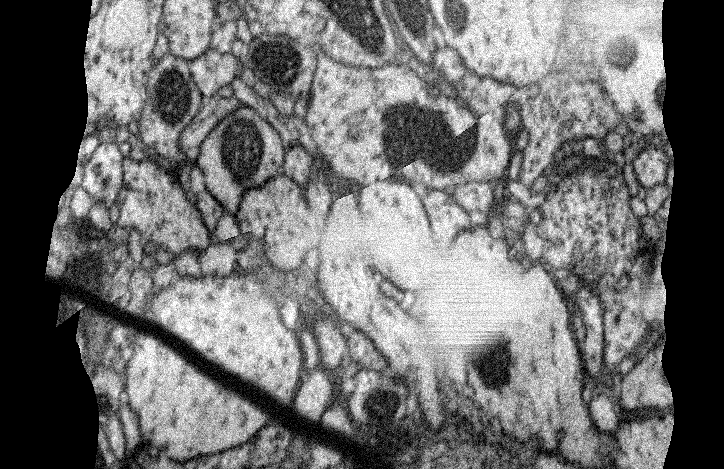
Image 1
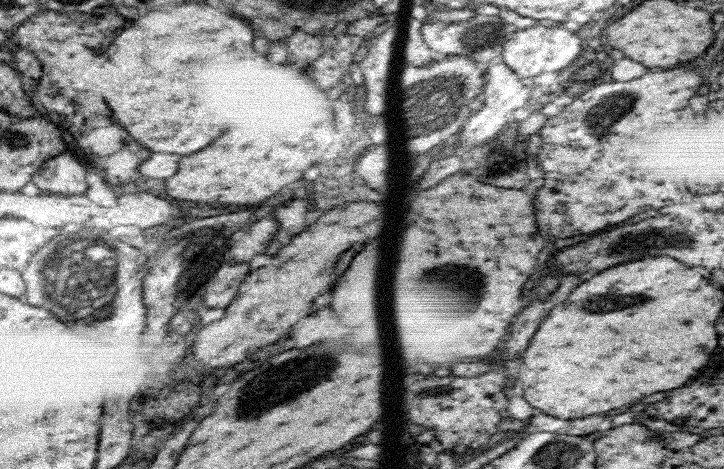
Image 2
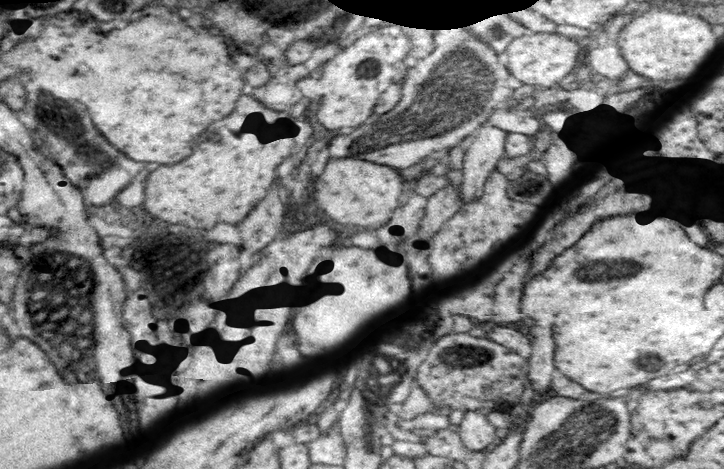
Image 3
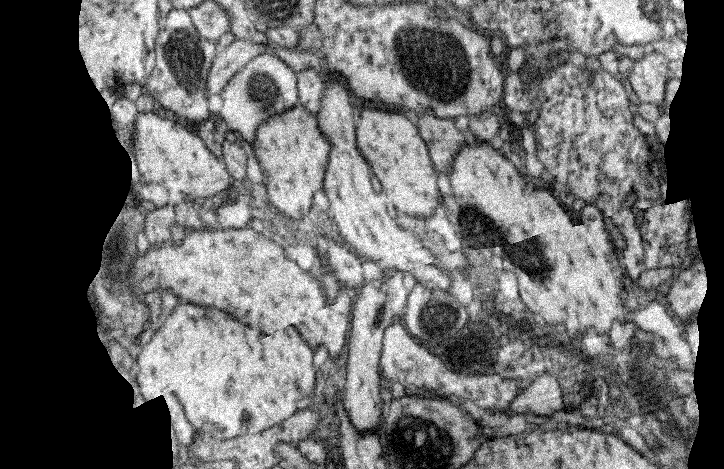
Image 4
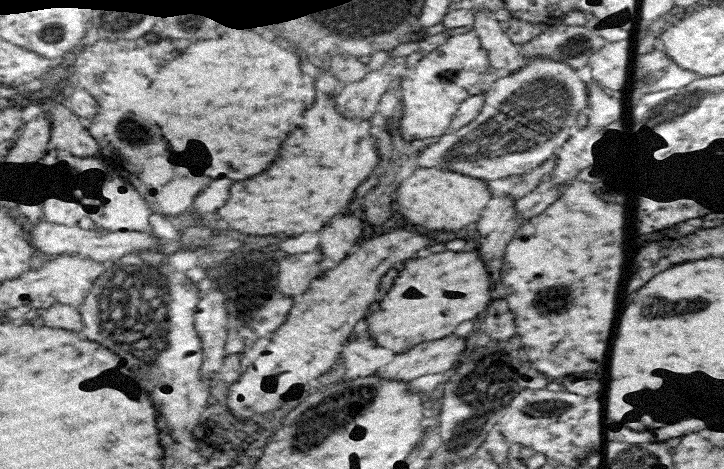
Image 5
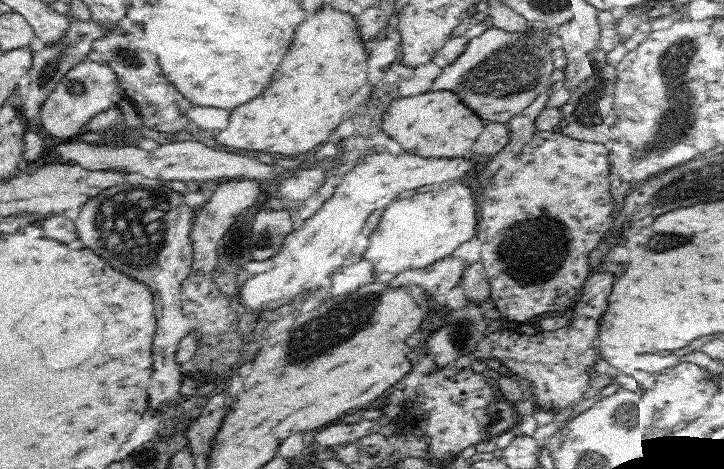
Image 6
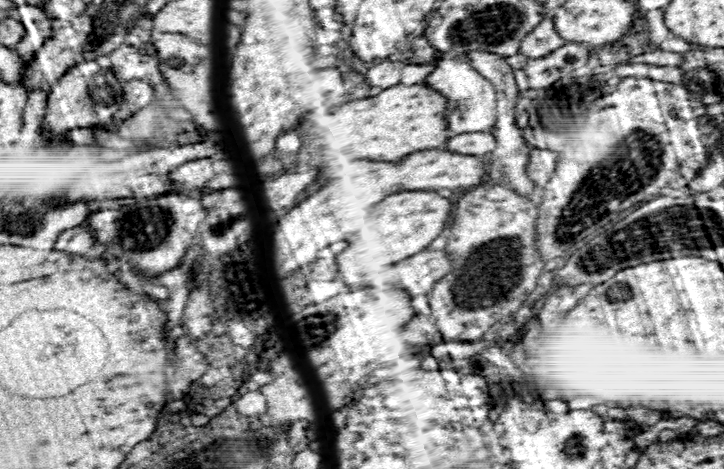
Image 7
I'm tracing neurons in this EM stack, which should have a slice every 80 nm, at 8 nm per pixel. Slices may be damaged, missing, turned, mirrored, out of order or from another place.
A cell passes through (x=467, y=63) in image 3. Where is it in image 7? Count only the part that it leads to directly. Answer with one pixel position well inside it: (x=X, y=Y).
(x=471, y=101)

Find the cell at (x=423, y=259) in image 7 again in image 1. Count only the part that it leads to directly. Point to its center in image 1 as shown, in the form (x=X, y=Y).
(x=447, y=219)

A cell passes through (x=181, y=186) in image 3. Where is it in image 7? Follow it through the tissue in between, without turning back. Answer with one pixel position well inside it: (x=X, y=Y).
(x=282, y=62)

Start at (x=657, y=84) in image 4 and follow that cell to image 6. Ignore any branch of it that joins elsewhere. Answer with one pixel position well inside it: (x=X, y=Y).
(x=524, y=453)

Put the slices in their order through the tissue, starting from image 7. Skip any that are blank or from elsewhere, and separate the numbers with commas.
7, 4, 1, 6, 2, 5, 3

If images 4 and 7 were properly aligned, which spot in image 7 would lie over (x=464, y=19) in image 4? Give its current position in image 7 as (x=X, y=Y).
(x=532, y=302)

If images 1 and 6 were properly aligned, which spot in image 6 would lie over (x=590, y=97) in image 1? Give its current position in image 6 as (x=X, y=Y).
(x=583, y=393)

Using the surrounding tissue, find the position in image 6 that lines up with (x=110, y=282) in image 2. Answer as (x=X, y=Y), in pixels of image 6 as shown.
(x=154, y=233)

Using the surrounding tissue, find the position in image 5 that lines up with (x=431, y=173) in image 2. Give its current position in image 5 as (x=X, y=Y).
(x=550, y=187)

